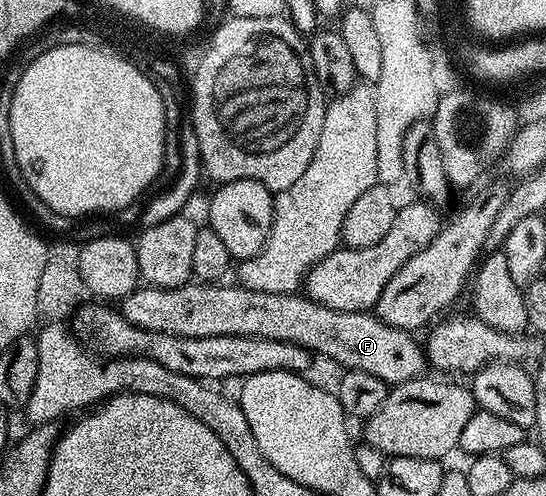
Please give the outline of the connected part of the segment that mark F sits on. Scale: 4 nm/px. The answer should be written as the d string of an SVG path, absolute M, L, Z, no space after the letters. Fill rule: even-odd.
M189 283L173 289L138 287L131 295L119 302L118 308L125 319L146 331L178 335L179 337L213 337L214 335L234 335L235 337L261 337L294 343L307 349L317 358L329 357L341 370L366 371L366 375L378 375L388 386L401 385L426 373L426 349L415 341L406 329L390 327L382 323L375 312L347 313L322 307L322 303L312 301L307 295L296 293L267 293L250 291L239 283Z

